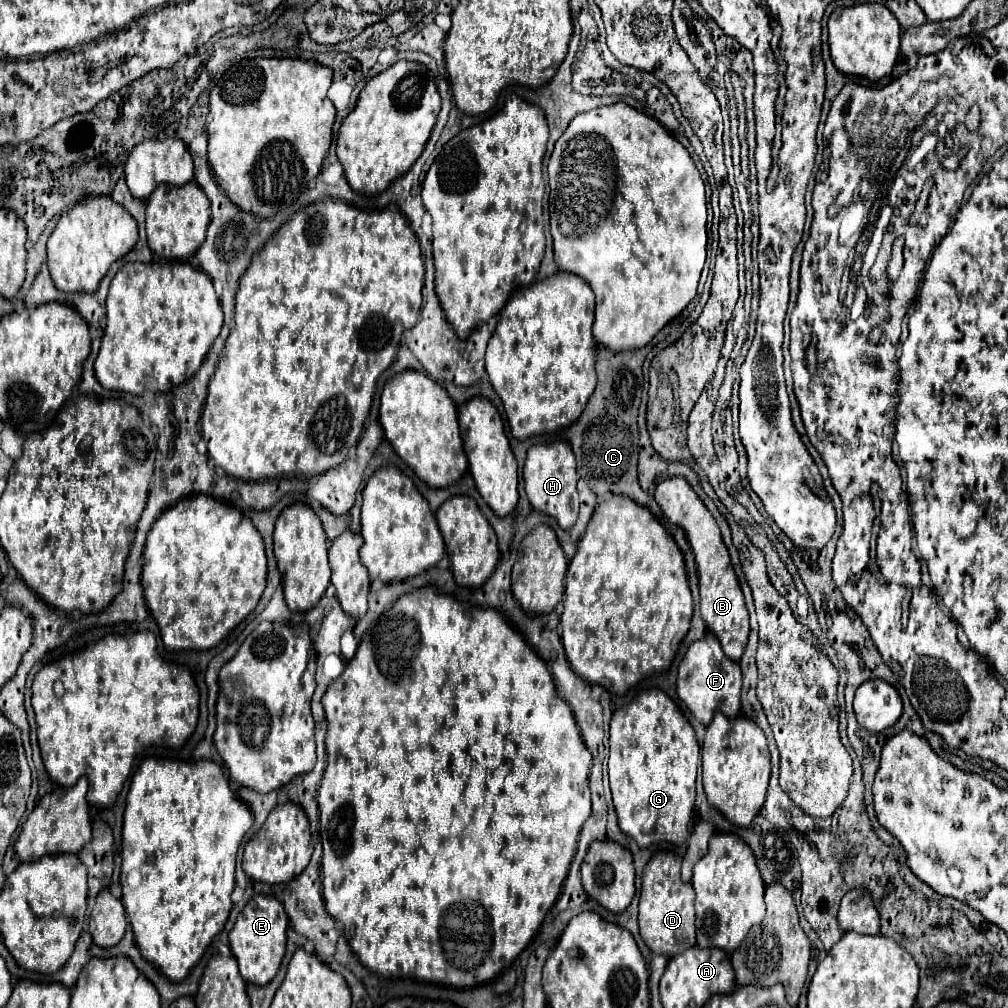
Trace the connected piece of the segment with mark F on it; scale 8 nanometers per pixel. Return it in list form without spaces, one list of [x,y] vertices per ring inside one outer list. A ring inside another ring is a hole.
[[[706,632],[704,638],[690,644],[686,656],[678,664],[678,696],[690,708],[690,712],[702,722],[710,724],[714,712],[722,712],[728,718],[740,716],[740,688],[742,688],[742,672],[740,666],[730,660],[720,646],[716,634]]]

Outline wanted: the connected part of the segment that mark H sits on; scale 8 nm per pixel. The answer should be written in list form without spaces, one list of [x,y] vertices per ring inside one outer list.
[[[554,440],[550,444],[534,444],[526,454],[524,482],[526,482],[526,496],[534,510],[554,516],[564,530],[570,530],[574,526],[578,518],[578,492],[576,492],[578,476],[576,476],[576,460],[566,440]]]

